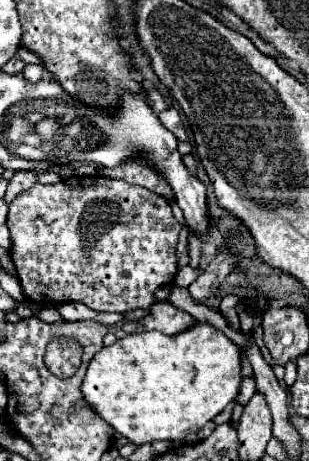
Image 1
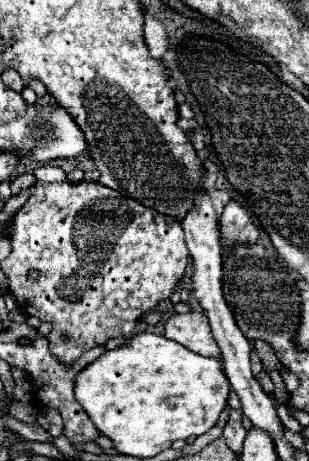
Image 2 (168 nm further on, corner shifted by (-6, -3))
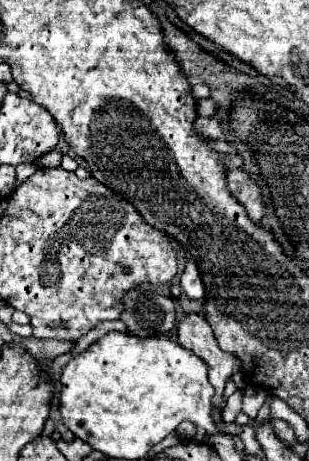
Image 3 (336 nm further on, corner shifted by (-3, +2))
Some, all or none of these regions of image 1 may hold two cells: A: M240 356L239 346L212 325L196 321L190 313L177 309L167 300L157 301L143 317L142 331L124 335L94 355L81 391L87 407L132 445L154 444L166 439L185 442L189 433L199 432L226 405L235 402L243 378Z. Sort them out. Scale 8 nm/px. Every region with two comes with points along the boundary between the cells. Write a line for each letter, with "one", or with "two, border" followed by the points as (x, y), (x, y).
A: two, border (196, 322), (182, 332), (171, 335), (159, 330), (142, 329)

